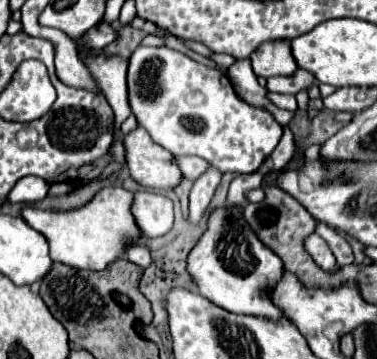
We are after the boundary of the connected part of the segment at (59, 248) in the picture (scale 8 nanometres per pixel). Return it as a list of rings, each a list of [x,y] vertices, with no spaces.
[[[105,187],[101,189],[91,203],[75,211],[41,211],[33,207],[23,209],[23,219],[45,239],[51,247],[51,259],[73,269],[105,271],[113,261],[117,261],[125,249],[143,239],[141,229],[133,221],[131,213],[133,193],[123,187]]]

